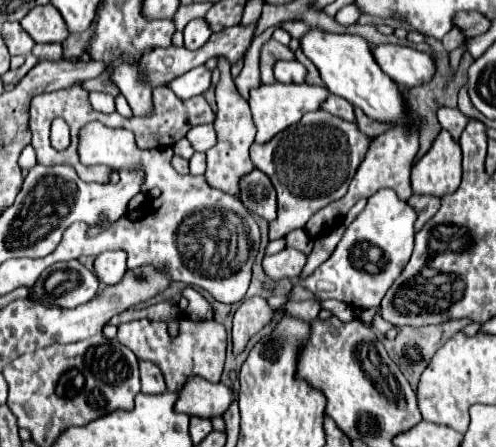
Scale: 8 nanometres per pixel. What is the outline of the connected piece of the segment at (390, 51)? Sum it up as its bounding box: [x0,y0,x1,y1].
[372,45,436,89]

